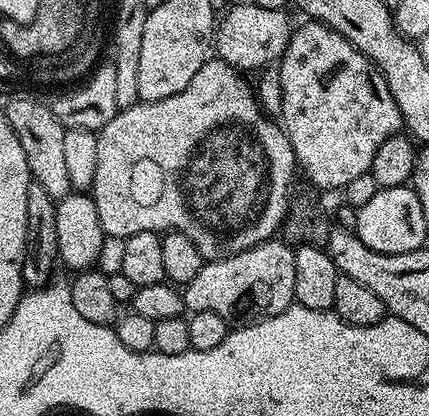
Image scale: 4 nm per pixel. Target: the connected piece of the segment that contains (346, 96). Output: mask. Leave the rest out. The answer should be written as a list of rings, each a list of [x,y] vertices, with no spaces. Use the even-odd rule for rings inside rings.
[[[305,21],[301,28],[294,30],[289,36],[289,44],[287,49],[281,55],[279,60],[281,66],[281,119],[285,135],[289,139],[291,149],[297,158],[297,166],[310,179],[312,186],[317,189],[321,187],[337,187],[343,189],[351,181],[355,181],[355,177],[363,177],[369,174],[369,166],[375,157],[375,152],[379,149],[379,145],[383,145],[383,141],[387,141],[387,137],[398,134],[402,130],[403,124],[401,114],[399,113],[399,105],[395,105],[395,97],[391,97],[391,89],[387,87],[387,81],[383,77],[383,73],[376,65],[372,63],[365,54],[359,49],[355,49],[355,45],[351,45],[351,41],[347,41],[347,37],[343,37],[339,33],[335,33],[335,29],[331,29],[327,25],[316,21]]]

